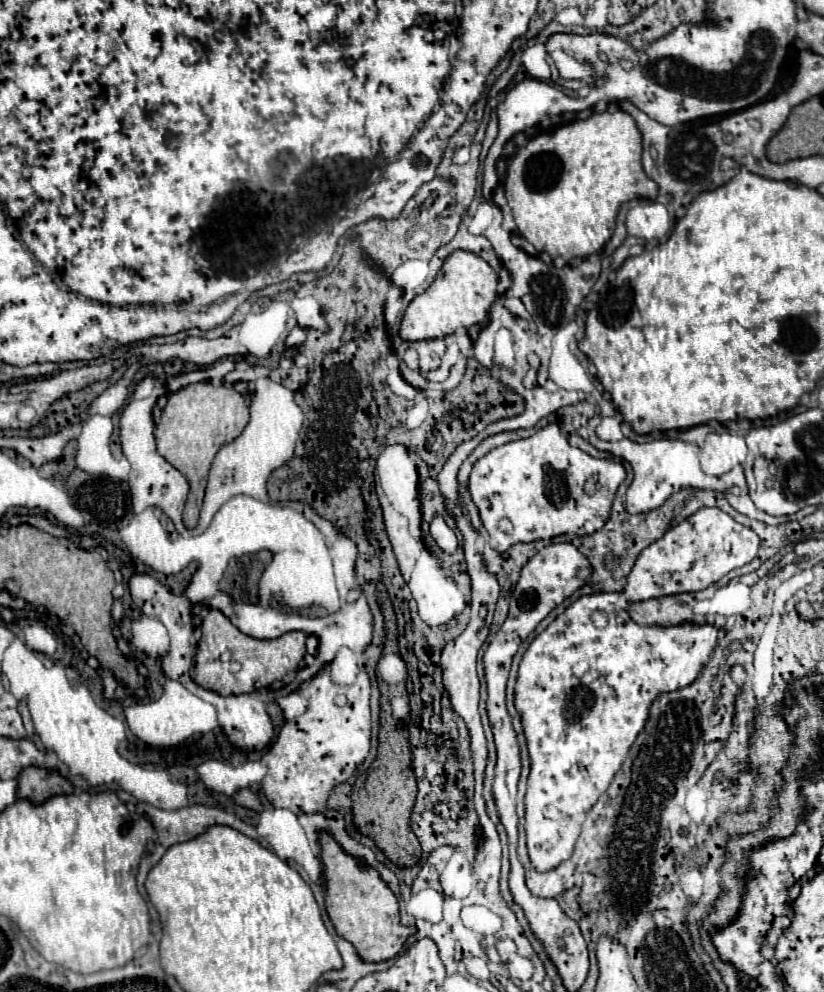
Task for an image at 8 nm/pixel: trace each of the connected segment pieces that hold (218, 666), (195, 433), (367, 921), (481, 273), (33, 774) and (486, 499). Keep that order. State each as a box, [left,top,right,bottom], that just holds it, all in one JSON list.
[[192,610,306,696],[154,382,250,530],[320,834,416,962],[400,250,498,340],[16,766,72,806],[468,424,626,552]]

